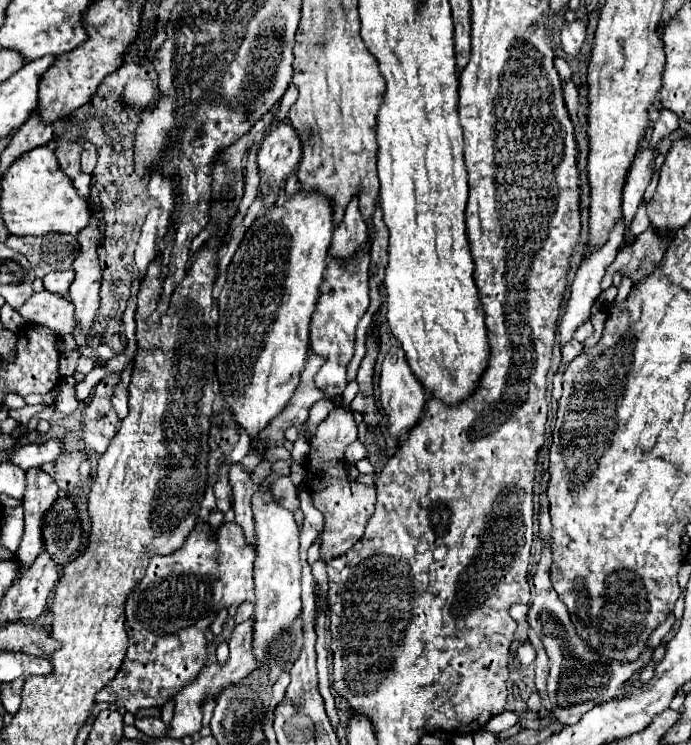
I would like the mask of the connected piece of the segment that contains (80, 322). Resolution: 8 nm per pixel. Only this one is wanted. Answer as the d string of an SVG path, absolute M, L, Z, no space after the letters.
M90 222L88 230L82 230L82 234L78 234L82 252L74 262L76 278L68 290L70 300L74 304L74 334L82 332L84 336L90 334L94 314L100 306L98 290L102 270L98 266L98 238L100 232L96 230L96 222Z

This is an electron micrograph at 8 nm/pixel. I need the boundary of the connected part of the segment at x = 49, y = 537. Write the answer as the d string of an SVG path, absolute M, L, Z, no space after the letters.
M58 496L50 510L44 514L42 520L42 542L44 542L44 552L50 554L56 566L64 566L72 562L74 558L80 556L82 550L82 522L78 518L78 510L74 506L72 496Z

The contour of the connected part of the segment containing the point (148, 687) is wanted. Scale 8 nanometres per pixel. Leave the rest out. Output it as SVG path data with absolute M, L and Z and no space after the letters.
M222 524L214 534L214 540L208 526L198 526L190 532L184 546L174 554L150 558L144 580L138 582L126 602L126 630L130 638L128 658L122 662L116 678L96 694L96 702L116 704L134 714L140 708L162 706L162 702L170 700L182 686L190 684L206 664L204 632L214 622L220 606L242 604L246 600L254 602L254 560L256 548L246 540L244 530L238 524Z

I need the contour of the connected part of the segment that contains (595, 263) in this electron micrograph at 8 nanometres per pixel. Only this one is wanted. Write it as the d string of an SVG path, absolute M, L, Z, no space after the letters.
M618 222L618 226L614 228L614 232L610 232L610 238L608 238L606 246L602 246L602 250L586 256L584 262L580 264L580 268L578 268L578 272L576 272L576 278L574 278L574 282L572 282L572 288L570 288L570 298L568 298L568 302L566 302L566 312L564 312L564 316L562 316L562 320L560 320L560 326L558 326L560 348L564 348L564 346L574 338L578 326L582 326L586 320L590 320L590 314L592 314L590 310L592 310L594 302L598 300L598 296L602 294L602 286L600 286L600 284L602 284L602 276L604 276L606 268L614 262L614 258L616 258L616 254L618 254L618 246L620 246L620 242L622 242L622 234L624 234L624 222Z

